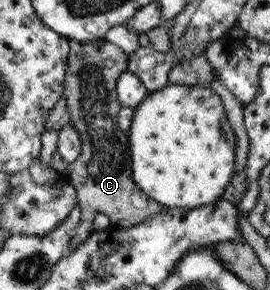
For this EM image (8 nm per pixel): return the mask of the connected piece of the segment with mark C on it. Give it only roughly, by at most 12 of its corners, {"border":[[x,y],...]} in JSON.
{"border":[[68,40],[62,96],[80,155],[61,173],[81,218],[128,229],[162,211],[132,181],[116,124],[126,54]]}

